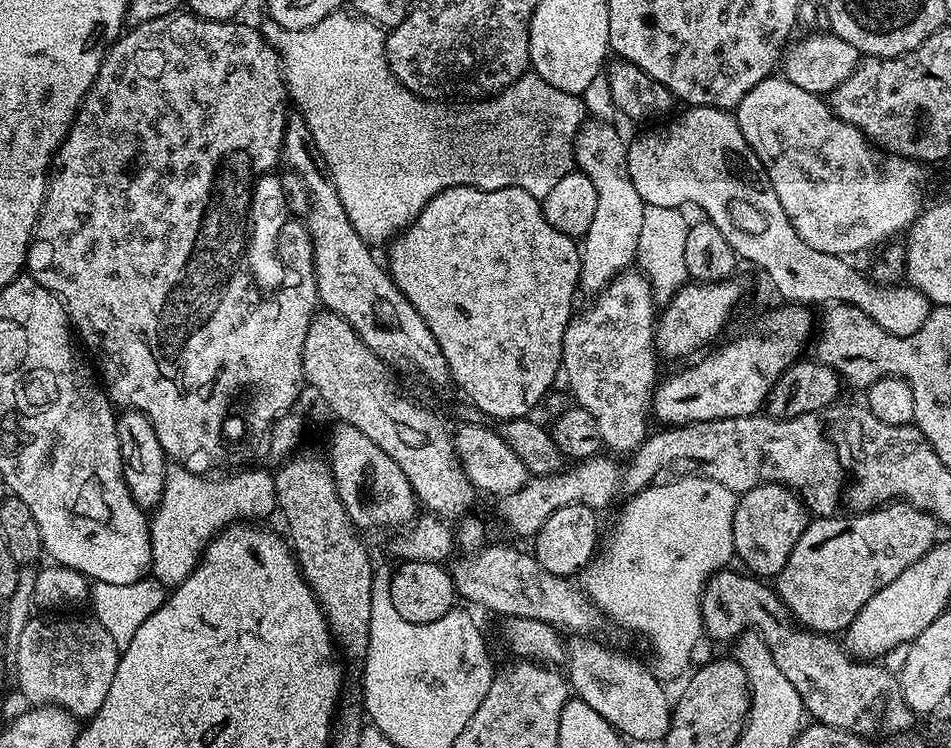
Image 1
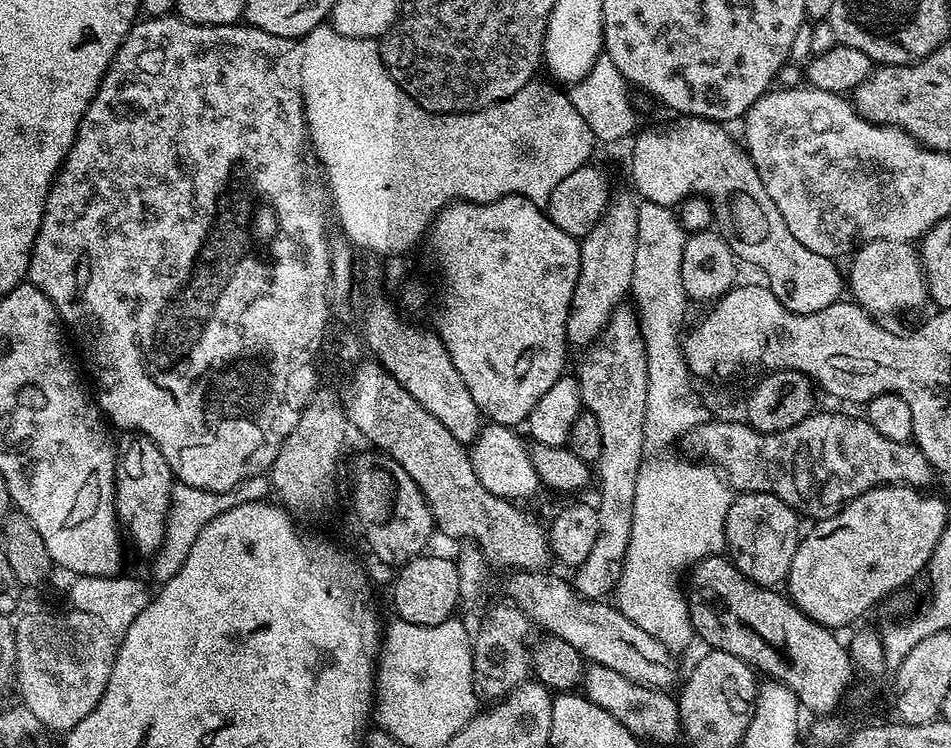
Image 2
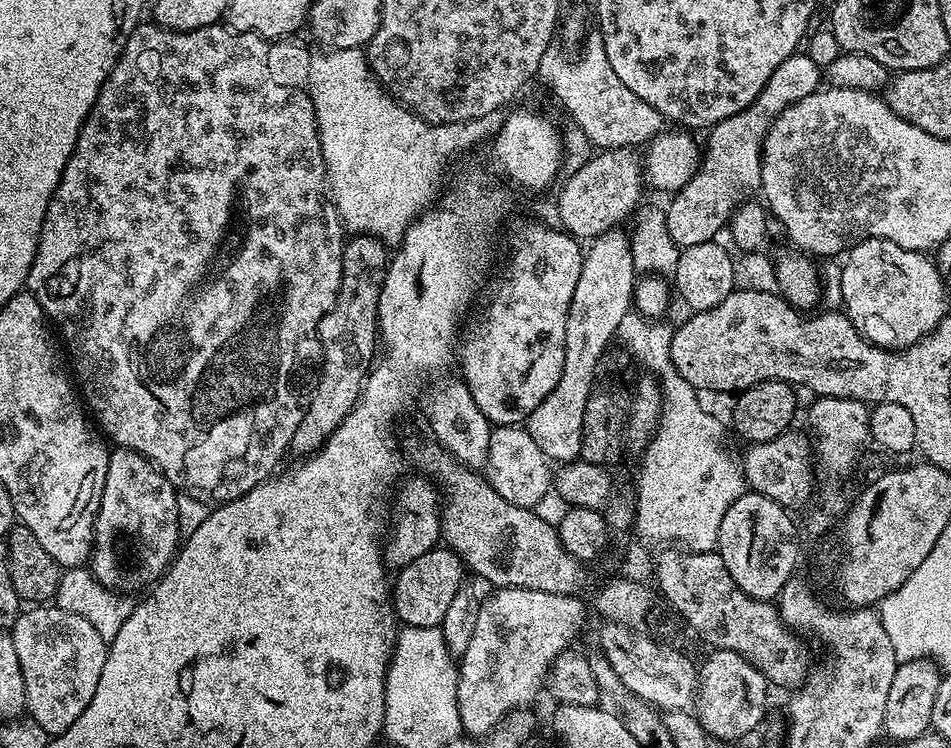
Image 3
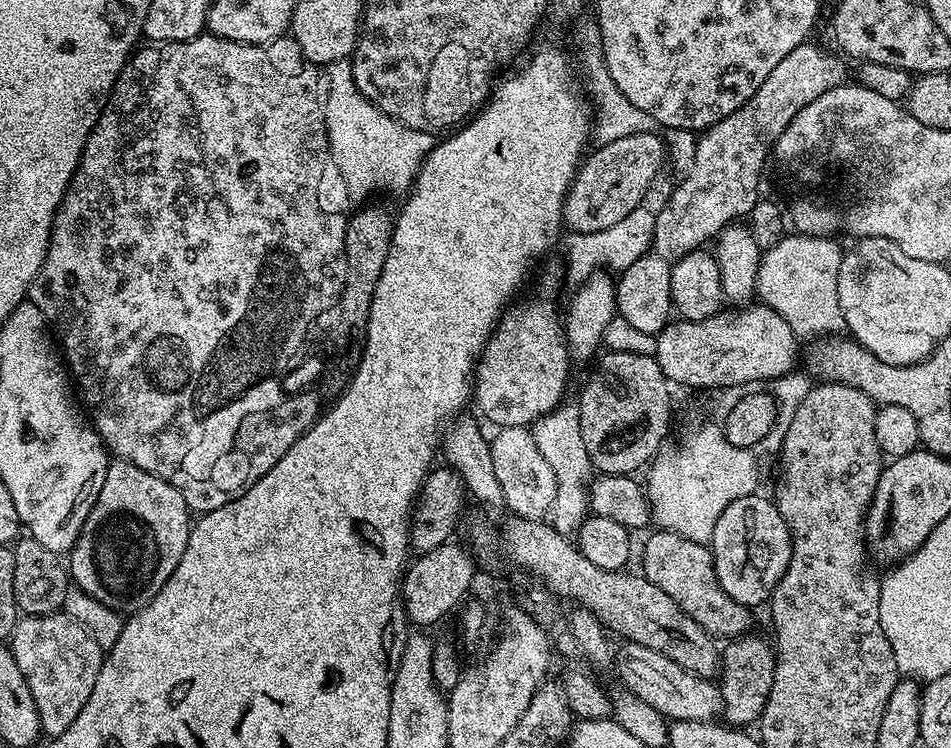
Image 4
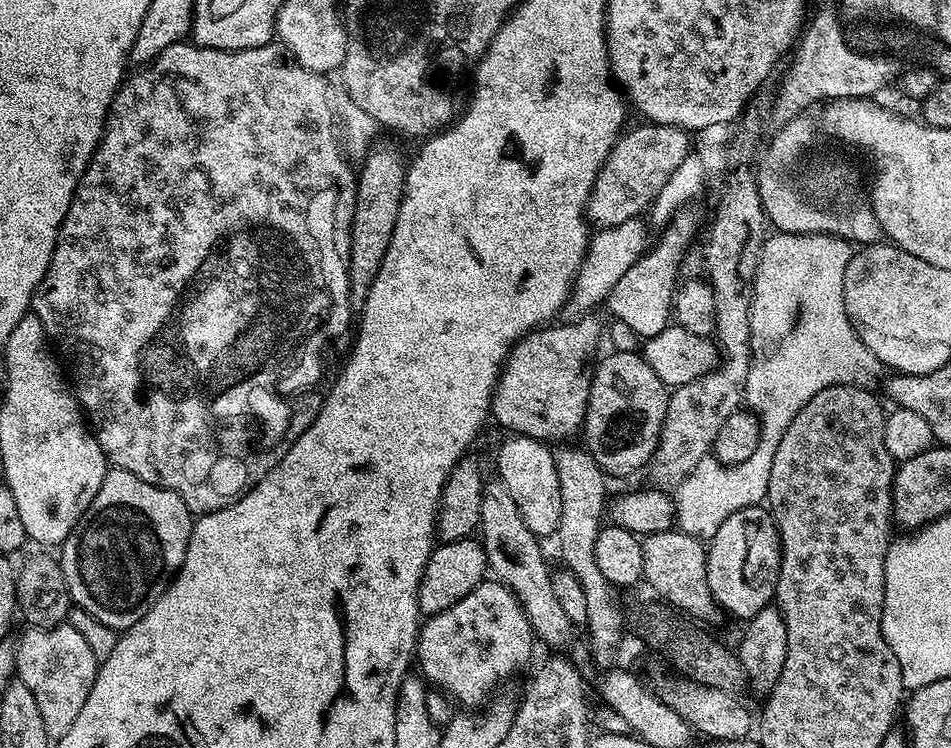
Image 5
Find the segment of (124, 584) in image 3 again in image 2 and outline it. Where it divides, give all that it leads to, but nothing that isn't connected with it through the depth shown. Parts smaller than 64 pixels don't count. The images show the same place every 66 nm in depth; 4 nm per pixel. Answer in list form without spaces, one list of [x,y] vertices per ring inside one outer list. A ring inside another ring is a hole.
[[[124,432],[121,440],[115,441],[116,450],[116,515],[123,531],[132,539],[132,544],[146,558],[155,554],[163,542],[167,528],[168,511],[171,508],[171,494],[174,487],[172,467],[162,458],[162,450],[148,436],[141,432]]]

